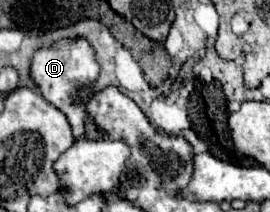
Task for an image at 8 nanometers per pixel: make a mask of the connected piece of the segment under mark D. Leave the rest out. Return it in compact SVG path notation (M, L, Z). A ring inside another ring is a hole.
M84 38L60 40L54 46L36 50L36 54L34 54L32 78L40 86L42 96L52 106L56 106L60 112L66 114L76 138L80 138L84 134L84 122L86 122L84 104L76 104L76 100L74 100L76 98L76 90L78 90L80 84L92 84L98 78L98 72L100 72L100 68L98 68L96 58L94 58L94 48Z

